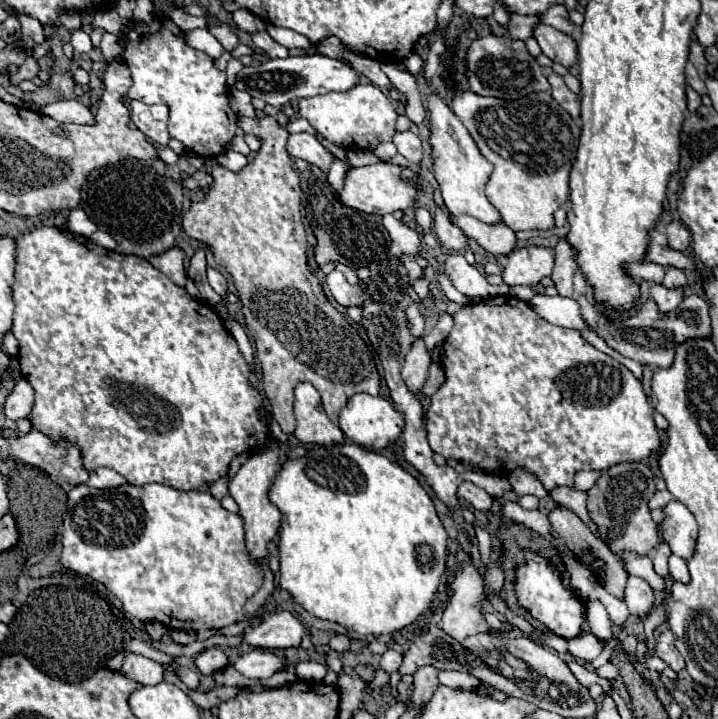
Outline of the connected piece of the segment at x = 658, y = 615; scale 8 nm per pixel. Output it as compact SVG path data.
M659 605L659 607L655 607L647 617L645 617L645 633L647 633L647 647L649 647L649 653L653 655L653 629L657 629L663 621L665 621L665 607L663 605Z

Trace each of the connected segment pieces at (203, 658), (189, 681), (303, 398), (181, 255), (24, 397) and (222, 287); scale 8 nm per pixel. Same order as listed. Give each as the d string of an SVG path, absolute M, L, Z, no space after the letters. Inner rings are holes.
M217 647L205 649L195 657L195 667L203 675L213 675L215 671L223 669L225 665L227 665L227 655Z
M181 667L181 669L175 669L175 673L179 675L179 679L181 679L189 689L197 689L197 687L199 687L199 675L197 675L197 671Z
M299 383L295 387L295 437L301 443L315 443L315 445L329 445L329 443L343 443L341 429L329 421L323 411L321 397L311 383Z
M171 247L161 255L149 257L147 259L155 269L159 269L161 273L165 273L171 281L175 281L177 285L185 285L185 251L179 247Z
M23 377L15 382L11 395L5 403L5 415L13 421L25 419L31 413L33 405L33 389L30 383Z
M207 267L207 277L209 277L209 285L211 285L221 297L225 297L225 293L228 291L225 277L223 277L217 269L213 269L213 267Z

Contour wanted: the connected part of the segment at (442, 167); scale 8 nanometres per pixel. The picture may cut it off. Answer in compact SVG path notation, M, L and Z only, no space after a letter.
M435 93L427 95L427 111L429 111L429 145L433 157L433 173L439 183L445 207L453 215L465 213L485 223L497 223L501 219L499 211L489 203L489 199L483 193L485 183L493 173L493 165L481 155L465 125L441 97L437 97Z

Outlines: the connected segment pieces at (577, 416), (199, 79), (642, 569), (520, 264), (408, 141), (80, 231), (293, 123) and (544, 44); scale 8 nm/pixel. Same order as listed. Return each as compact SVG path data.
M509 297L501 305L497 305L493 301L479 301L479 303L467 305L465 309L461 309L455 315L455 327L443 341L443 351L445 351L445 355L443 355L441 367L445 373L445 381L439 387L439 391L435 395L431 395L431 407L427 413L427 441L429 441L431 449L435 453L443 455L445 459L455 459L463 465L475 467L485 473L503 473L503 475L509 475L511 471L521 467L527 473L535 475L547 491L553 491L555 487L571 487L575 473L581 469L605 471L605 469L625 463L625 461L641 461L641 459L647 459L651 453L655 453L661 445L657 427L651 417L653 407L651 407L647 395L643 393L641 383L633 377L633 373L627 367L623 367L619 361L611 359L609 355L605 355L605 353L597 351L593 345L589 345L579 335L577 329L557 327L557 325L551 325L545 319L541 319L529 307L527 301Z
M155 19L149 25L135 23L125 37L121 59L131 69L131 89L159 89L161 103L169 105L169 135L187 145L187 151L215 159L227 149L237 131L237 115L229 107L227 77L213 67L207 53L185 45L181 29L171 19Z
M627 553L627 555L623 555L623 559L625 559L625 571L627 573L643 577L653 589L665 587L665 581L653 571L653 563L649 557L639 557L635 553Z
M519 247L507 257L503 281L513 285L533 287L553 271L553 251L547 247Z
M411 131L397 133L397 135L393 137L393 143L395 143L397 151L399 151L405 159L409 159L409 161L415 163L415 165L421 163L421 159L423 159L423 147L421 147L421 141L419 141L419 137L417 137L415 133L411 133Z
M71 209L69 211L69 227L67 227L71 233L75 235L83 235L83 237L91 237L91 233L97 231L97 225L91 223L87 219L87 215L83 213L83 209Z
M299 117L299 119L291 119L289 123L285 123L283 125L289 133L301 133L301 131L305 131L305 133L311 133L311 135L315 135L317 131L311 127L311 123L307 121L307 119L303 119L303 117Z
M537 25L533 29L533 37L537 39L543 55L547 55L551 61L561 63L565 67L575 65L577 45L569 35L557 31L553 27L547 27L547 25Z

